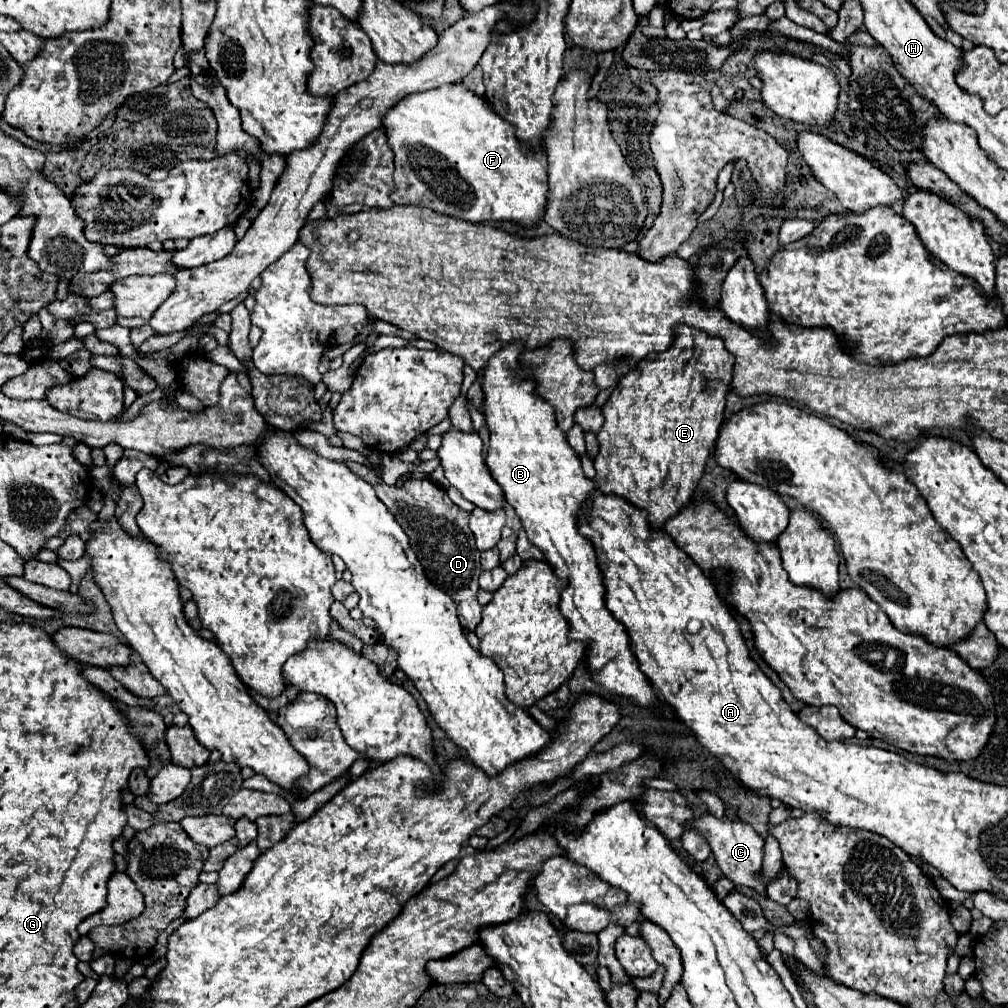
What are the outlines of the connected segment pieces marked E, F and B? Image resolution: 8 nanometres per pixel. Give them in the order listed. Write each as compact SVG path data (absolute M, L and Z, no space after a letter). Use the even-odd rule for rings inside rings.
M677 326L673 346L667 352L649 354L647 360L639 364L639 370L621 378L603 406L605 422L597 434L601 450L595 458L597 474L593 478L597 488L603 494L625 498L639 510L647 510L653 530L661 530L669 518L687 508L719 436L731 368L733 356L725 350L721 338L711 338L691 326Z
M445 84L433 90L409 94L397 102L387 116L383 116L383 126L395 152L395 190L391 194L395 204L425 206L439 214L463 218L473 224L509 220L531 230L543 222L549 190L545 154L539 148L521 142L515 136L515 128L495 114L495 110L475 92L457 84Z
M519 344L505 346L493 354L483 370L485 420L491 432L485 462L503 488L507 504L511 504L521 518L529 542L545 552L555 576L569 582L561 592L559 610L567 618L569 638L587 642L591 678L605 690L627 696L637 706L661 708L651 682L647 682L647 676L639 670L639 662L635 662L625 626L615 620L605 606L605 586L597 566L595 546L579 534L577 520L585 500L595 492L595 484L583 474L579 456L557 428L555 410L533 394L535 384L527 380L529 372L519 366L519 354Z

